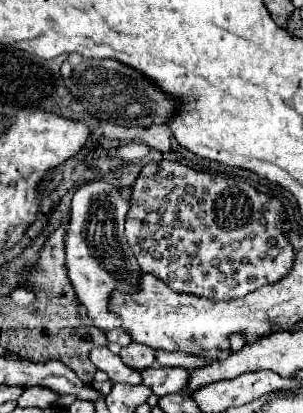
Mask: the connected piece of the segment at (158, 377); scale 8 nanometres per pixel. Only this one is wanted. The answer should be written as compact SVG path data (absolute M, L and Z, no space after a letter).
M147 367L141 371L143 385L147 385L157 397L167 393L181 393L187 387L189 371L181 367Z

